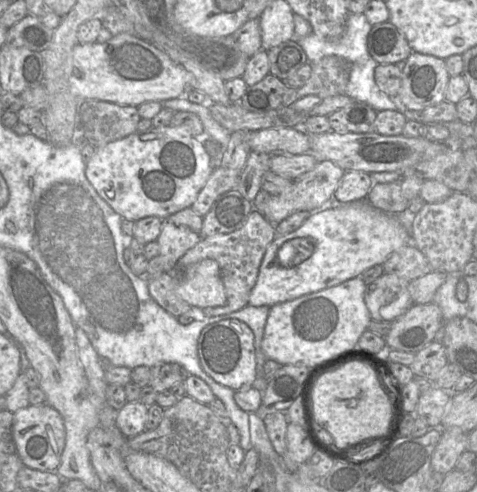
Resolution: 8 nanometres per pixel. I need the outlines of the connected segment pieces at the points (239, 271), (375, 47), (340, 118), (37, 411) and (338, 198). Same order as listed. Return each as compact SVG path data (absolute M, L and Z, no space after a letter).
M252 210L240 229L227 234L203 237L179 259L176 265L178 270L184 270L203 259L213 259L219 265L226 302L222 306L202 309L205 317L236 312L248 305L249 295L257 281L262 259L267 247L275 237L275 225L269 222L258 210Z
M389 21L371 27L367 49L378 64L404 63L412 53L407 40Z
M364 102L351 104L328 115L330 131L345 133L367 133L375 131L377 111Z
M47 403L30 404L13 414L13 439L24 466L56 472L66 444L66 429L61 414Z
M345 171L334 192L333 201L336 204L367 201L368 193L374 185L370 174L366 172Z

